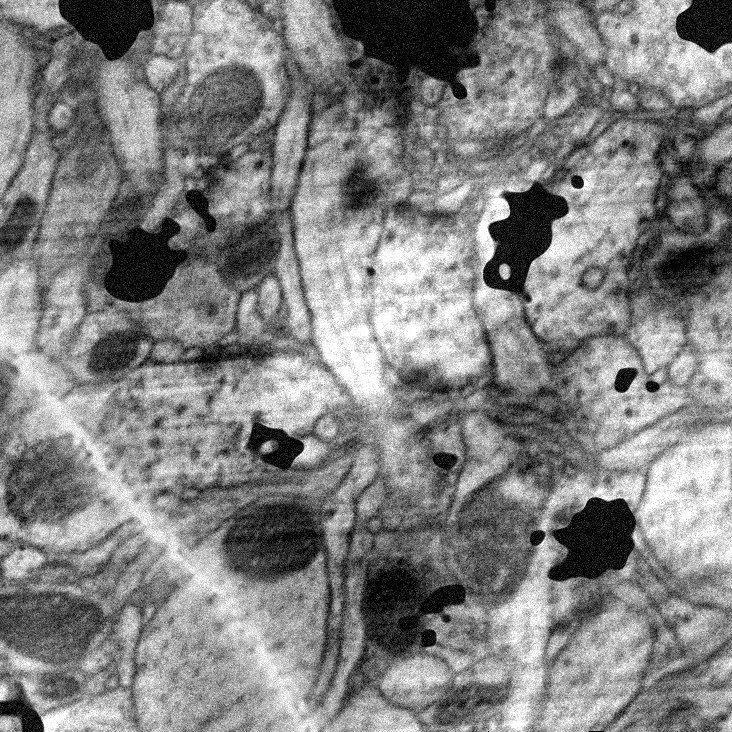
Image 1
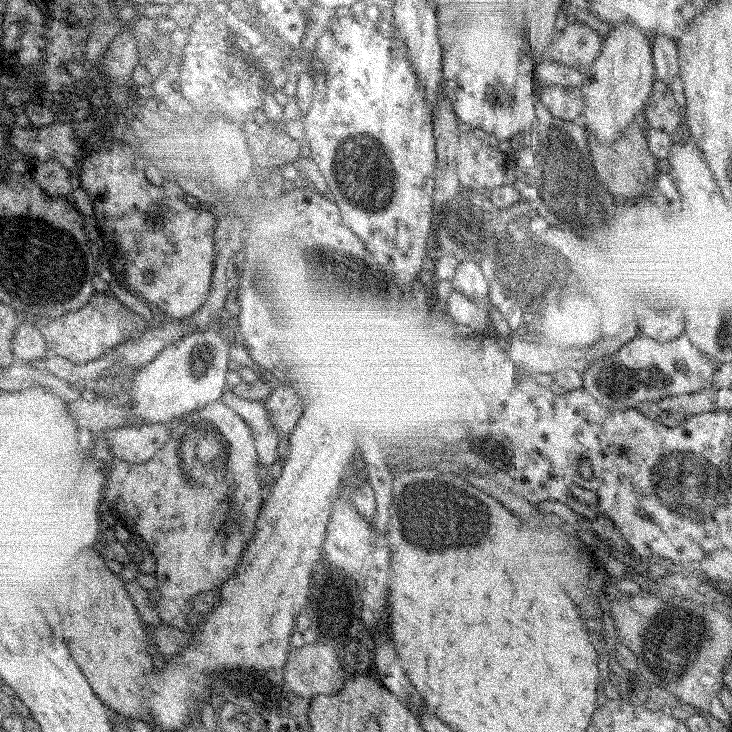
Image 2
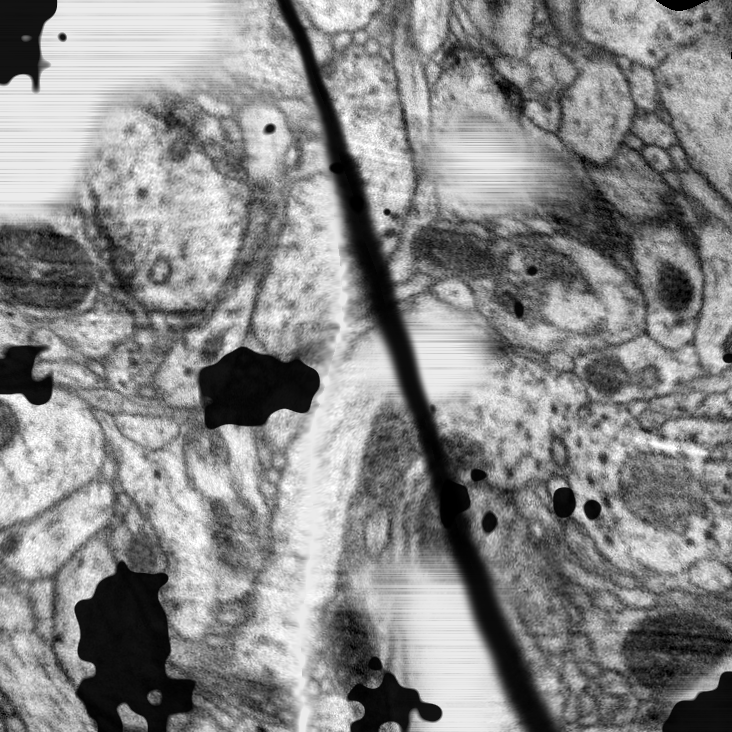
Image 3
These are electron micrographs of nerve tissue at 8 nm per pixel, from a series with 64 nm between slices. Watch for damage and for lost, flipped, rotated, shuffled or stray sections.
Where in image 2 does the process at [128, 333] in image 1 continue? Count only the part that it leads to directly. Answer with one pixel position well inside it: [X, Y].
[642, 371]

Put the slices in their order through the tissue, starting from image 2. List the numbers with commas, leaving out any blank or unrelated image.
2, 3, 1

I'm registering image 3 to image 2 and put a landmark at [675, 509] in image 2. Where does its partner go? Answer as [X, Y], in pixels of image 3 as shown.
[649, 516]

